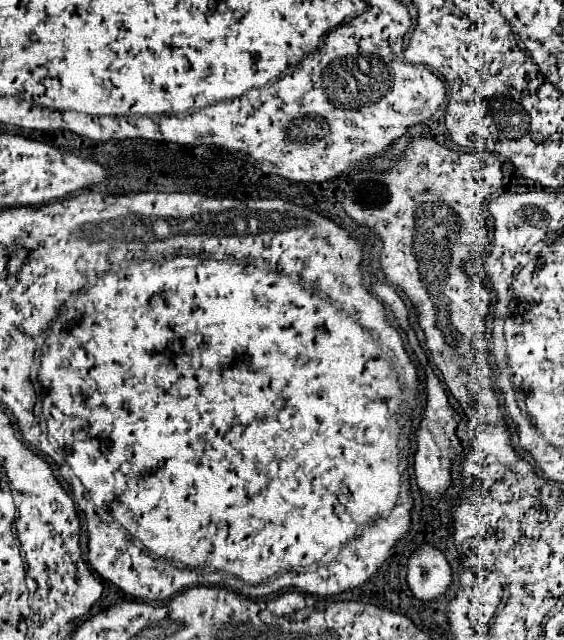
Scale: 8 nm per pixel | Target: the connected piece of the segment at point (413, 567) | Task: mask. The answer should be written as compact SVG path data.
M425 543L409 559L407 581L413 595L429 603L447 593L453 583L453 577L445 555L433 545Z

